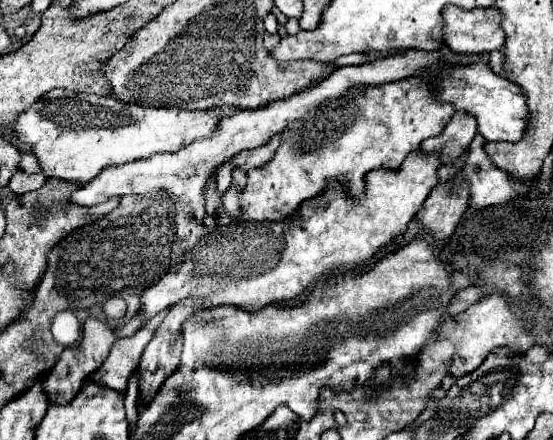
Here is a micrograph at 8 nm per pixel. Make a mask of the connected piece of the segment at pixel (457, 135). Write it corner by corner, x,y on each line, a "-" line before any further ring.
456,111
450,119
450,123
444,127
444,131
432,139
426,139
420,149
430,153
438,151
442,153
442,163
452,163
464,149
468,149
472,137
476,135
476,119
468,117
462,111

